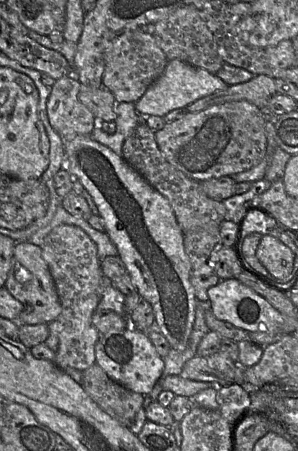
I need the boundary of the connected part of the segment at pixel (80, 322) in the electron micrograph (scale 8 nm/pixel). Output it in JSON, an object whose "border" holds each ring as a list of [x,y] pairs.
{"border":[[[64,224],[54,228],[40,247],[54,280],[62,311],[57,319],[63,329],[59,333],[54,364],[61,369],[73,368],[83,372],[95,363],[95,346],[101,335],[92,323],[103,290],[97,246],[81,228]]]}

